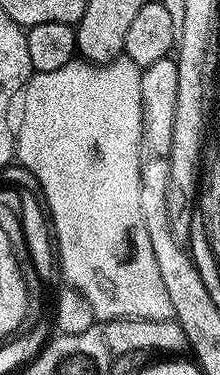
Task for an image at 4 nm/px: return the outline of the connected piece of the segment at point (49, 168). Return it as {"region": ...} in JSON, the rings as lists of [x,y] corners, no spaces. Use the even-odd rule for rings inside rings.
{"region":[[[125,54],[110,64],[92,64],[75,58],[60,66],[60,70],[34,72],[20,93],[22,121],[16,124],[17,163],[22,163],[38,179],[46,195],[65,283],[88,298],[99,321],[169,320],[174,315],[140,214],[141,77],[142,69]]]}

